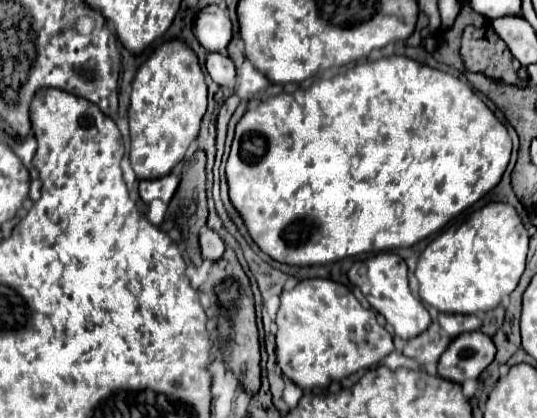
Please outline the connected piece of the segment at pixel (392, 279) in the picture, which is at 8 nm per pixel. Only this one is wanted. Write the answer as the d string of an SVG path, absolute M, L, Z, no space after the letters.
M376 254L376 256L370 256L366 260L358 260L348 270L348 280L362 290L362 294L370 302L370 306L386 318L386 322L394 328L394 332L402 340L408 340L408 338L412 338L412 336L416 336L416 334L420 334L428 328L430 314L422 306L422 302L416 300L410 294L408 268L406 268L406 262L400 256L396 256L396 254Z

